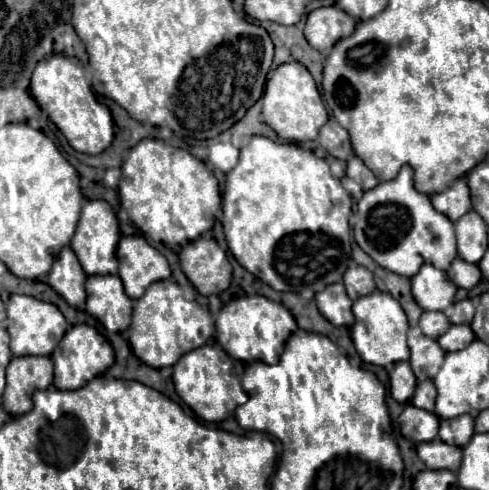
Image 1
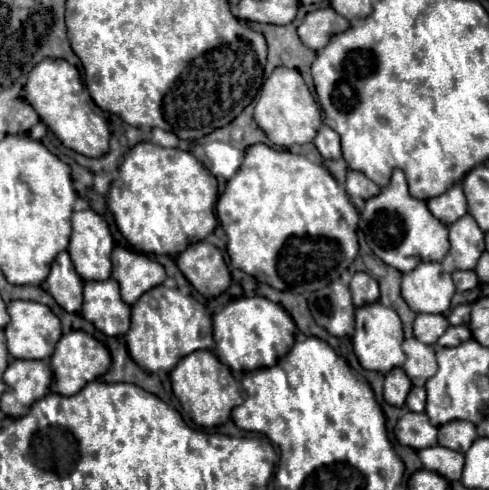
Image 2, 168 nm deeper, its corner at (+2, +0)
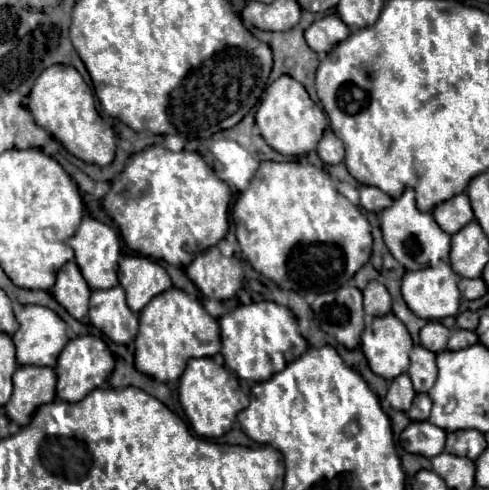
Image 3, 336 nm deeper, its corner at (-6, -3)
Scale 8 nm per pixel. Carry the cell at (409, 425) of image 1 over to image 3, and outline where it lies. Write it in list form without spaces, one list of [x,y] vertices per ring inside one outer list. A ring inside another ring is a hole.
[[[412,421],[400,435],[400,445],[408,453],[416,453],[428,459],[444,451],[444,441],[446,441],[446,431],[432,425],[430,421],[424,421],[424,423]]]

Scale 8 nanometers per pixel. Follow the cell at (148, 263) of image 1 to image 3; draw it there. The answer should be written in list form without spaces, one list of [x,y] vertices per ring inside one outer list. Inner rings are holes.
[[[122,257],[118,279],[126,291],[128,307],[136,315],[146,307],[152,297],[172,287],[166,269],[148,257]]]

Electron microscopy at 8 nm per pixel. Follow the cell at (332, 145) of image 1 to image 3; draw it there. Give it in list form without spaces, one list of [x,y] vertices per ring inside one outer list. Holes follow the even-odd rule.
[[[328,129],[328,131],[324,131],[324,137],[322,137],[322,141],[318,143],[316,153],[318,153],[318,157],[322,159],[322,163],[326,163],[326,165],[338,165],[338,163],[342,163],[342,159],[344,159],[344,145],[342,145],[342,141]]]

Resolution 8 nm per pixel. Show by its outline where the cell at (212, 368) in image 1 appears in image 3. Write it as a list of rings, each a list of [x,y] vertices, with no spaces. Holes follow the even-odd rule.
[[[210,357],[188,361],[188,367],[180,377],[178,399],[194,433],[208,439],[216,439],[228,433],[236,421],[236,415],[249,405],[249,398],[234,373],[230,373],[224,365],[218,365]]]

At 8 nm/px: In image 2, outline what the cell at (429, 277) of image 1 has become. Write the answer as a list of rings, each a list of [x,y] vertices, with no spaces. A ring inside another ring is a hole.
[[[420,262],[412,272],[406,272],[402,276],[402,296],[414,312],[442,314],[450,308],[452,294],[454,294],[454,282],[450,274],[444,272],[442,266],[436,262]]]

